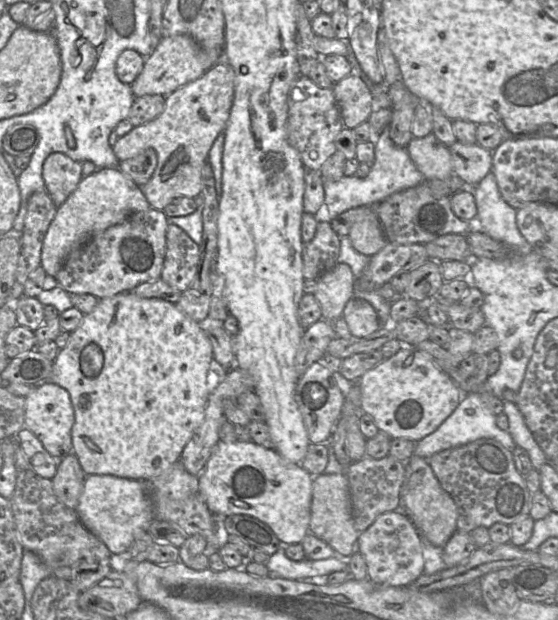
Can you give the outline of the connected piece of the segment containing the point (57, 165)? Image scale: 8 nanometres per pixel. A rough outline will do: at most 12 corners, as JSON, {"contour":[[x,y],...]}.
{"contour":[[61,152],[45,159],[46,191],[60,207],[82,180],[82,165]]}

